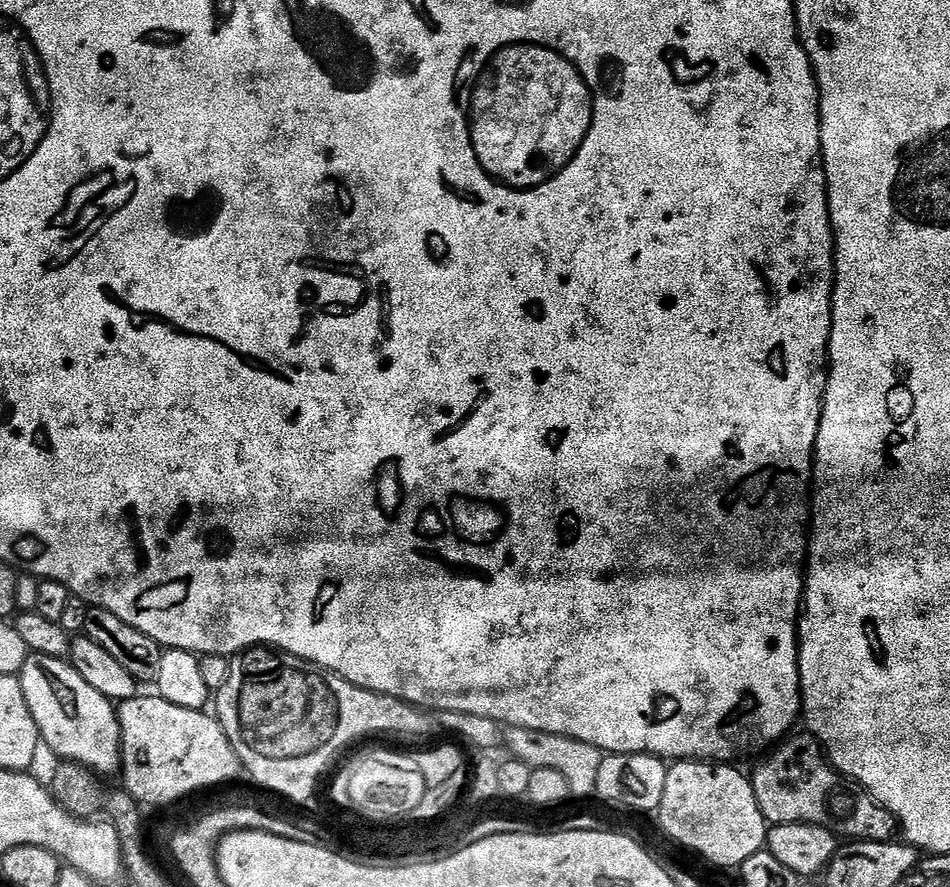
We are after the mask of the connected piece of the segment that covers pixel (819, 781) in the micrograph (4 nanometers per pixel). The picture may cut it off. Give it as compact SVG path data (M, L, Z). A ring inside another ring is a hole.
M811 734L787 737L788 749L777 747L767 753L768 760L772 764L764 764L760 768L760 776L751 777L754 786L754 794L760 803L762 814L768 819L769 825L774 824L805 824L806 826L818 826L830 830L838 838L844 838L852 842L861 840L873 840L874 842L895 841L898 836L898 825L894 814L886 810L871 794L857 786L848 777L843 776L832 767L832 761L828 759L819 740Z

